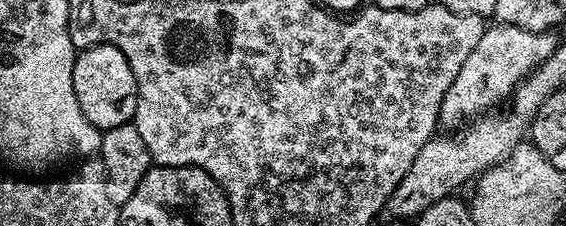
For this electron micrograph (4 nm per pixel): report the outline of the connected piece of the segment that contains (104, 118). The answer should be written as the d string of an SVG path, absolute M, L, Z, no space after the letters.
M99 43L76 54L73 93L77 93L77 105L81 105L81 113L85 113L85 117L89 117L91 124L98 127L100 132L134 120L139 96L137 81L133 77L133 69L129 69L129 61L125 61L125 53L113 45Z

